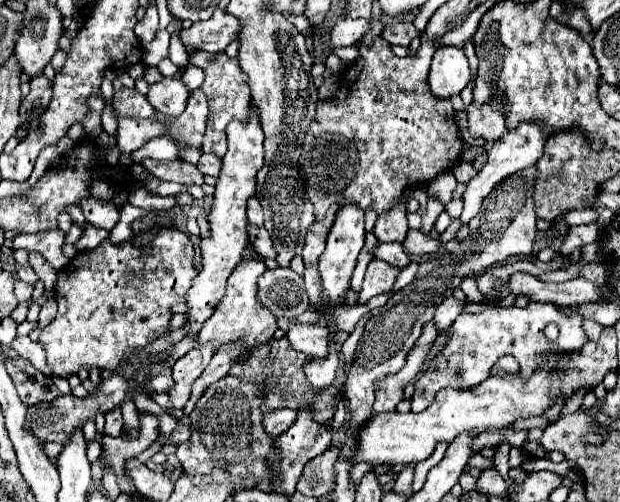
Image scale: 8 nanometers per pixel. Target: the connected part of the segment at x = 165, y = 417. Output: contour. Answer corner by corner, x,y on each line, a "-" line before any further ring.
163,414
157,416
160,422
160,434
165,439
172,439
172,432
176,426
177,420
169,414

